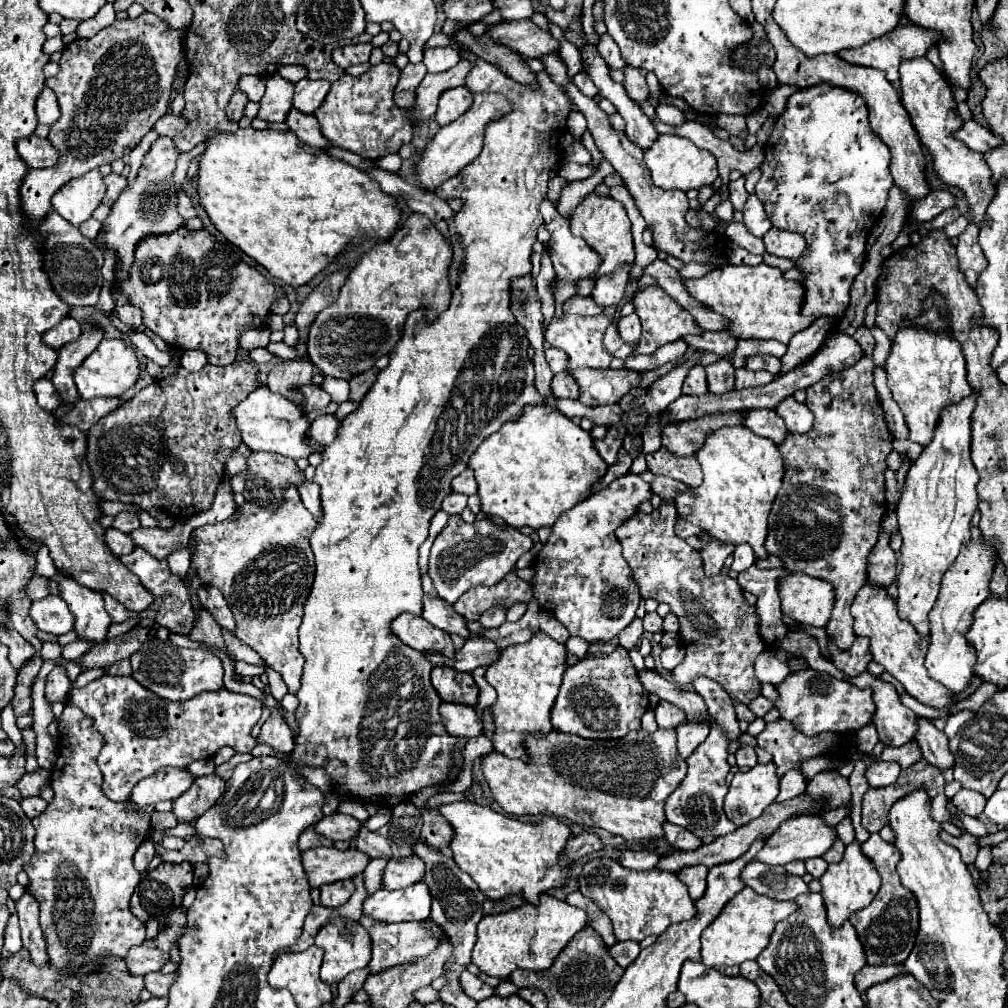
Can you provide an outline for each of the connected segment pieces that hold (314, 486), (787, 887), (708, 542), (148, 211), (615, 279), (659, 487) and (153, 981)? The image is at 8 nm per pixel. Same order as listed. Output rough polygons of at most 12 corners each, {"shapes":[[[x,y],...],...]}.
{"shapes":[[[306,481],[298,487],[306,509],[318,519],[320,487]],[[760,861],[742,871],[748,887],[778,901],[810,891],[802,877]],[[706,533],[698,537],[704,541],[700,549],[704,573],[718,575],[724,559],[734,547],[722,547]],[[160,137],[96,235],[126,275],[144,237],[178,231],[180,151]],[[630,267],[598,277],[592,299],[602,307],[624,297]],[[654,477],[652,491],[664,501],[674,501],[688,489],[682,481]],[[148,973],[146,989],[152,995],[166,997],[176,973]]]}

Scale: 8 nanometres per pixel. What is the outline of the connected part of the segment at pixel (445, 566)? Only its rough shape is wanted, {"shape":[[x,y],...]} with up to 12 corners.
{"shape":[[452,515],[428,575],[454,605],[530,551],[520,529]]}

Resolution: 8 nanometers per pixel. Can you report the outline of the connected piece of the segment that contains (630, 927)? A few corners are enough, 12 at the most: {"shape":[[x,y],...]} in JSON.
{"shape":[[608,857],[582,869],[580,893],[618,941],[662,935],[696,905],[676,875]]}

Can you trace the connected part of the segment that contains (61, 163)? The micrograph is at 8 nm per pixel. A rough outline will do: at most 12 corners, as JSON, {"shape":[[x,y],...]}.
{"shape":[[158,15],[66,45],[22,211],[130,153],[166,115],[184,33]]}

